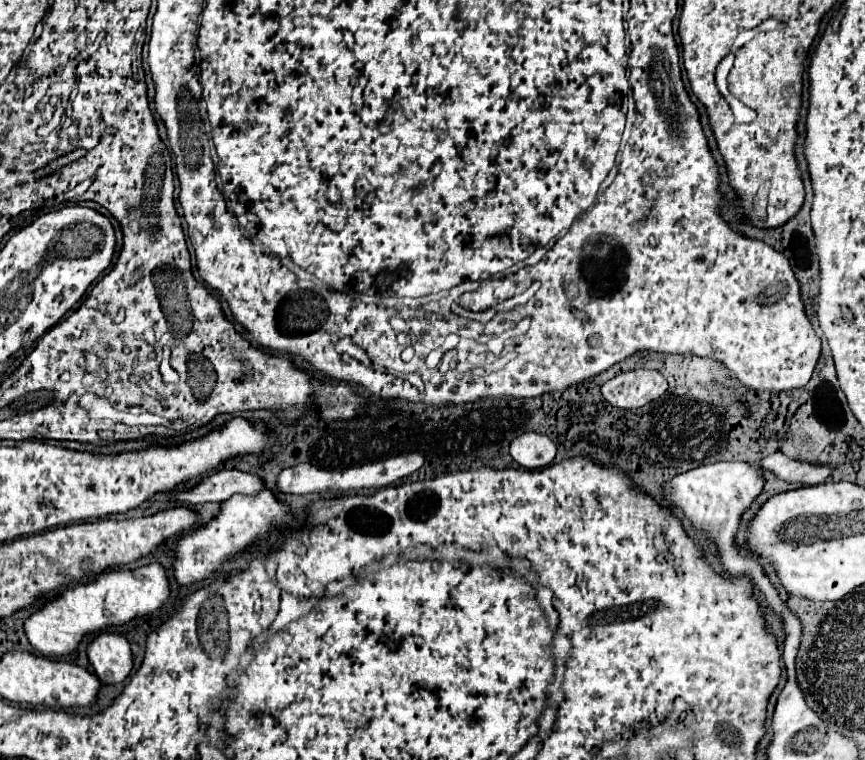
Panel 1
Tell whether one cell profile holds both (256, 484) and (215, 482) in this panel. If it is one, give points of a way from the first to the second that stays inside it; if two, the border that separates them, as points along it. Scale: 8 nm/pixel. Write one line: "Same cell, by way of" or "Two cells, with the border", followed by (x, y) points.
Same cell, by way of (235, 477)

